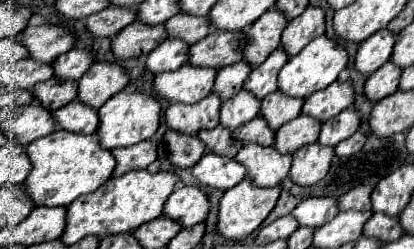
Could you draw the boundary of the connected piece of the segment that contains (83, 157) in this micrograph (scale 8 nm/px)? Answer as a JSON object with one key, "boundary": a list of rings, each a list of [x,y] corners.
{"boundary":[[[56,130],[28,144],[26,150],[32,160],[32,172],[24,186],[36,206],[70,206],[78,196],[96,192],[116,168],[116,158],[110,150],[100,146],[100,138],[96,134]]]}

